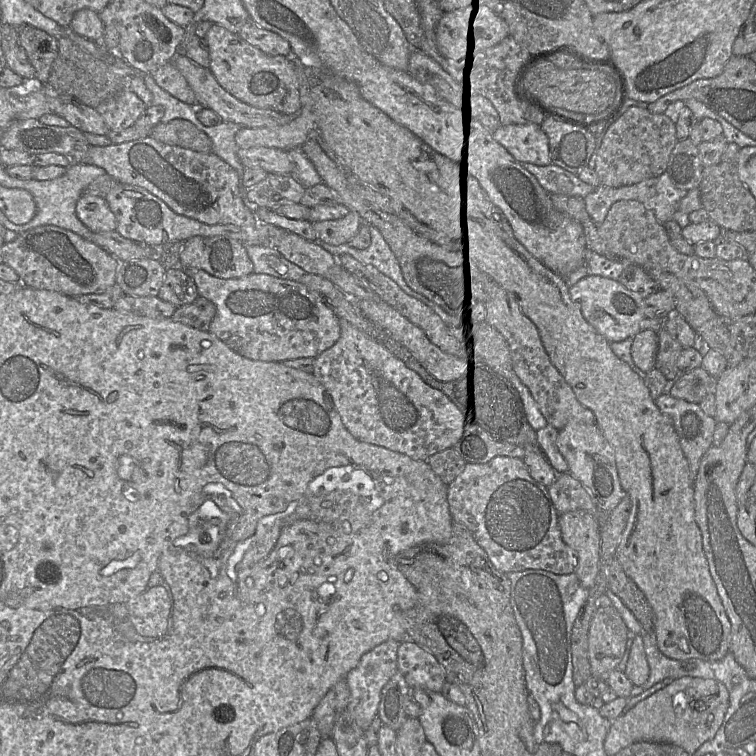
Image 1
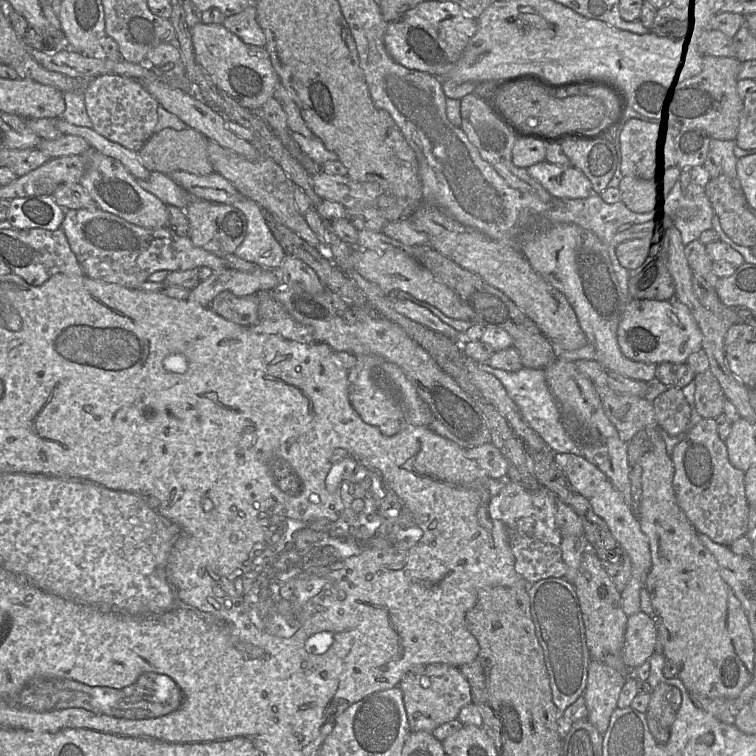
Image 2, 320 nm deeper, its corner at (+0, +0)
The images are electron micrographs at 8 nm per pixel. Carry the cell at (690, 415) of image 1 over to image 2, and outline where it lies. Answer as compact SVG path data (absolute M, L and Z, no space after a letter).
M703 418L689 428L671 457L676 500L694 528L725 546L746 536L750 506L745 492L745 472L730 463L726 443L718 435L716 420Z

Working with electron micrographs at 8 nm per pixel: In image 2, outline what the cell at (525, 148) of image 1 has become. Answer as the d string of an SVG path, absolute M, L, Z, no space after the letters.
M545 160L529 166L527 172L555 198L580 199L592 193L589 179L573 166L562 166Z

